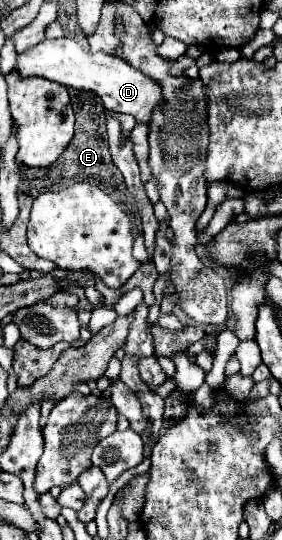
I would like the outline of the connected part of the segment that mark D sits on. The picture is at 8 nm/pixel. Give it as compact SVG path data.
M67 37L51 39L51 41L45 39L37 47L17 55L17 69L21 77L35 75L35 77L45 77L49 81L57 81L67 87L91 91L99 99L103 99L105 109L111 109L115 113L129 113L137 119L137 123L145 123L145 125L151 123L153 109L163 103L163 91L155 79L149 79L145 73L131 67L121 57L85 51L79 43Z

